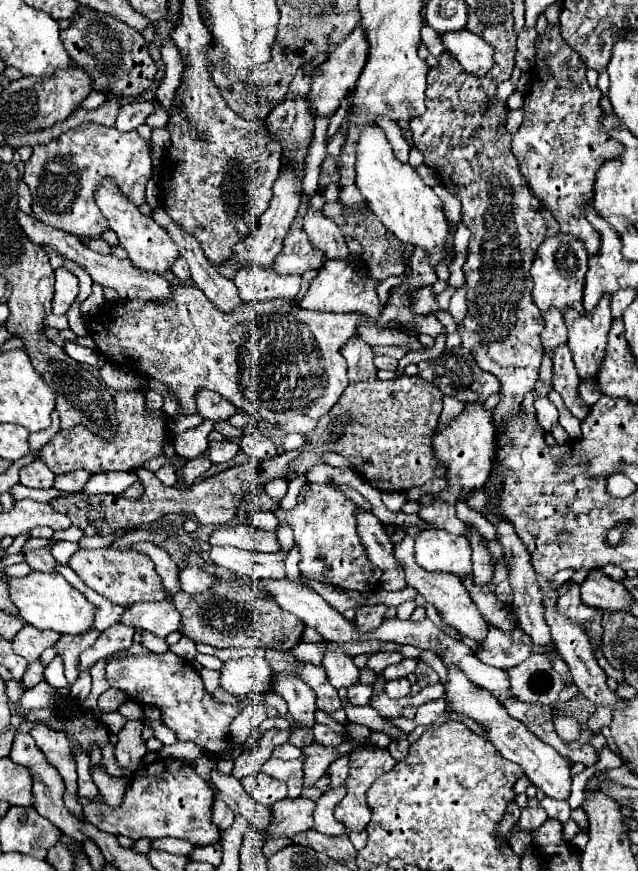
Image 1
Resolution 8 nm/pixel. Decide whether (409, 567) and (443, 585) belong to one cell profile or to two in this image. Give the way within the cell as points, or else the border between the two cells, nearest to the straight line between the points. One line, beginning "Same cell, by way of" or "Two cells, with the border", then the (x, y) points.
Same cell, by way of (424, 574)

